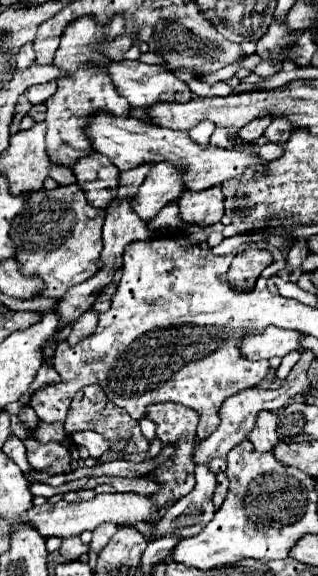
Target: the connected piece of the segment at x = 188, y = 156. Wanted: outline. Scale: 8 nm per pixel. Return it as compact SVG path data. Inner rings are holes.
M93 115L91 123L87 127L87 135L89 135L91 143L95 145L95 151L109 157L109 161L119 171L127 171L127 169L135 169L145 163L159 163L159 161L180 167L183 171L183 185L189 191L203 191L203 189L221 185L229 179L241 177L249 167L255 173L267 173L267 161L261 159L259 153L223 149L223 147L215 147L215 145L203 147L203 145L195 143L183 131L163 129L163 127L151 125L149 121L135 119L135 117L119 119L113 115Z

